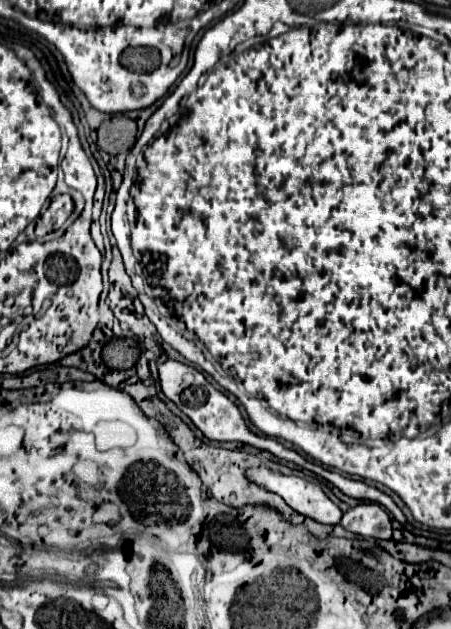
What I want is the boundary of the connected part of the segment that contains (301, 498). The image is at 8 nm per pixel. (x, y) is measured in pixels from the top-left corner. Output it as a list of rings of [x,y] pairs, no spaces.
[[[261,466],[247,468],[245,476],[251,484],[281,496],[295,512],[315,522],[335,526],[343,516],[339,506],[333,504],[317,484],[311,484],[299,476],[285,476]]]

